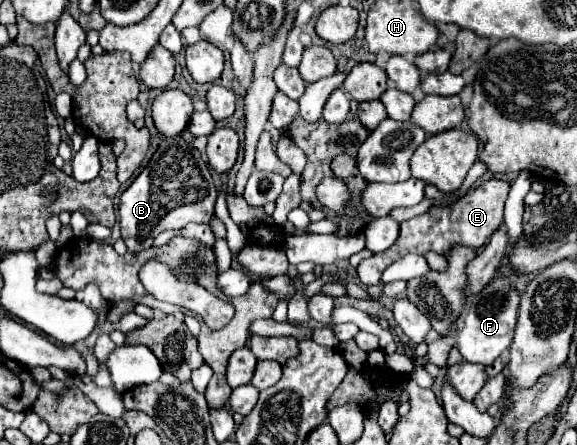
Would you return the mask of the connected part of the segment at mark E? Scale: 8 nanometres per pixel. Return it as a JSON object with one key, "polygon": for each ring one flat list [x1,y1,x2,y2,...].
{"polygon":[[483,180,477,188,471,188,461,200,457,200,451,206,431,206,427,212,423,212,421,216,415,216,407,222,401,224,399,230,399,238,397,242,379,252,373,254,371,258,363,260,357,266,357,276,365,286,377,286,381,284,381,274,387,266,391,266,391,262,403,258,405,254,427,254,429,250,447,256,449,250,453,246,467,246,467,248,481,248,491,234,503,224,503,204,507,200,509,194,509,184,505,180]]}

